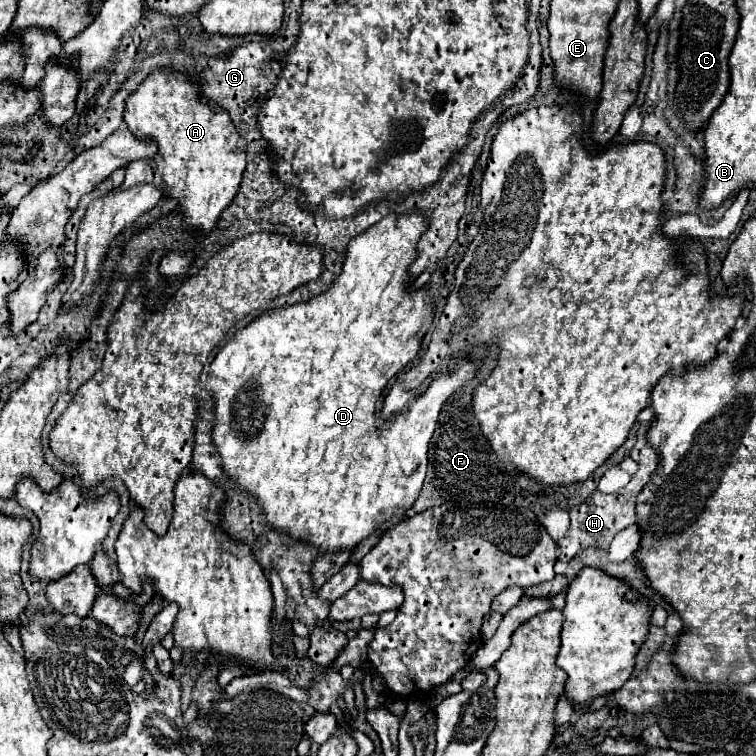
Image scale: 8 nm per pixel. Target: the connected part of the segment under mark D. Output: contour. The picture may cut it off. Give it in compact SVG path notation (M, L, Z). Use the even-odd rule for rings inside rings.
M412 211L408 215L394 215L394 213L386 215L376 225L368 227L364 233L356 235L350 241L342 273L340 273L340 277L336 279L336 283L328 291L324 291L318 297L312 297L306 303L298 303L298 305L266 311L256 321L252 321L248 327L238 331L218 351L214 361L204 367L204 371L200 375L200 387L204 387L204 389L210 387L210 393L212 393L212 399L214 399L212 443L214 443L216 451L220 453L224 475L230 477L246 493L254 495L256 503L264 511L266 525L270 525L276 533L284 533L284 535L290 535L292 539L304 541L310 547L318 549L320 553L326 553L326 555L336 555L340 551L352 551L362 539L366 539L374 531L392 529L392 527L382 527L382 525L386 521L394 519L398 515L398 511L400 511L400 521L404 521L404 515L414 505L414 501L418 499L422 483L424 483L424 477L426 477L426 465L428 465L426 453L428 453L428 443L430 443L430 439L434 435L434 429L436 429L436 423L438 423L438 415L440 415L446 399L458 389L458 385L466 385L474 377L474 373L478 369L476 363L456 361L454 369L450 373L440 373L429 385L425 393L417 397L406 411L400 412L400 415L395 416L390 423L380 423L380 407L382 407L382 401L384 401L386 387L400 373L400 369L408 367L412 363L412 357L418 355L422 337L426 335L428 327L434 321L432 299L426 295L424 289L418 289L416 293L410 293L410 283L408 283L408 273L406 273L408 265L416 257L418 237L424 231L426 231L426 221L424 221L424 215L420 211ZM240 395L246 395L246 405L240 403Z

